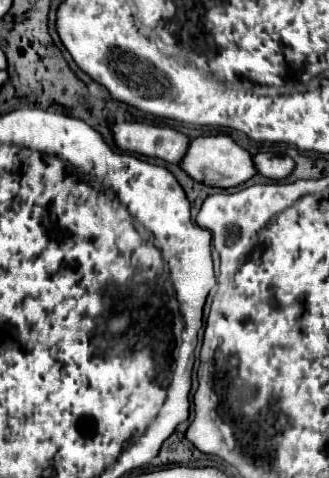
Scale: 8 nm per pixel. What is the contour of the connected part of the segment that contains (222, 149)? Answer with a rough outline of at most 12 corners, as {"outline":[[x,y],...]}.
{"outline":[[227,134],[189,140],[179,166],[203,182],[211,168],[217,188],[255,176],[251,154]]}

